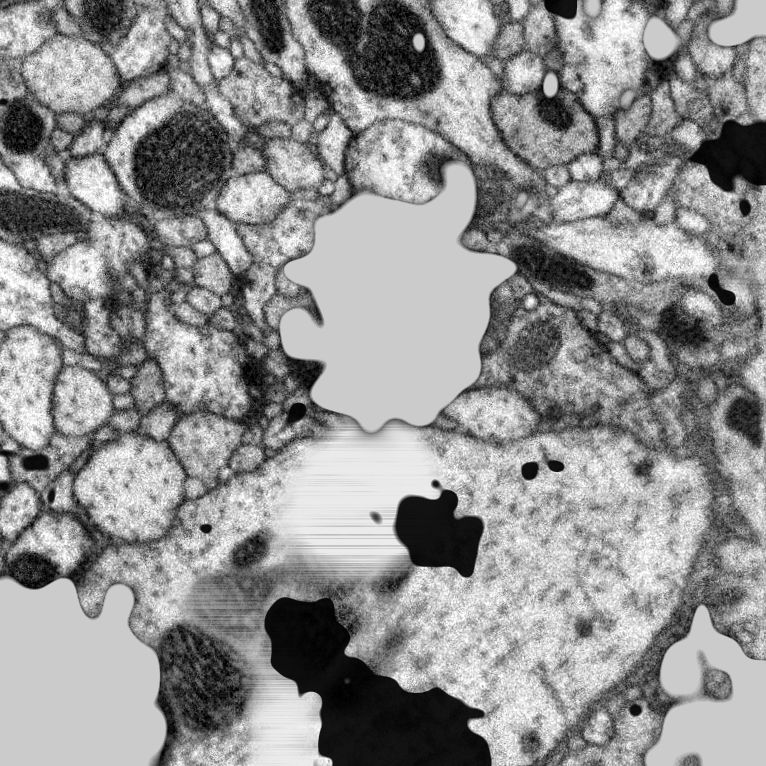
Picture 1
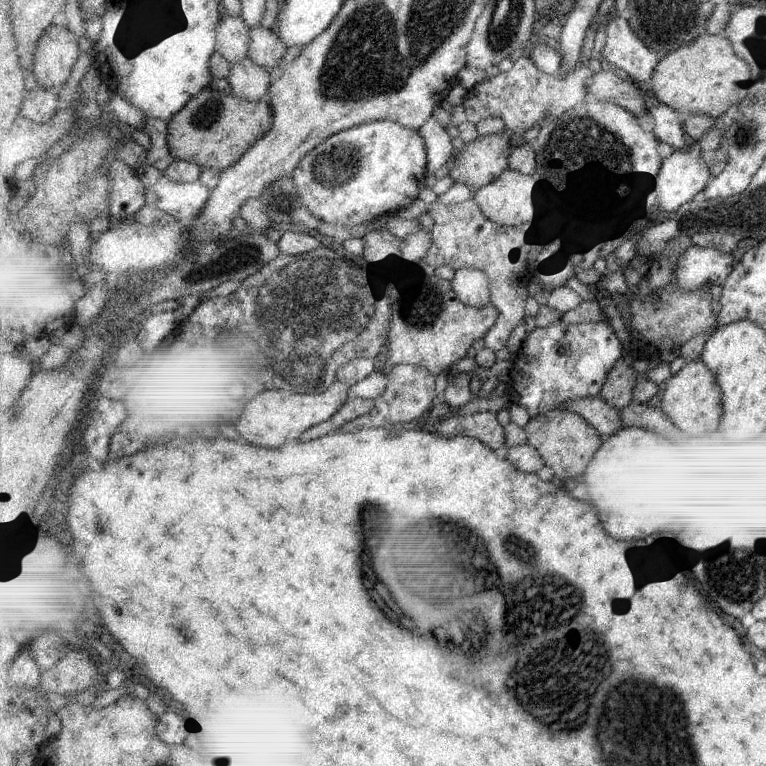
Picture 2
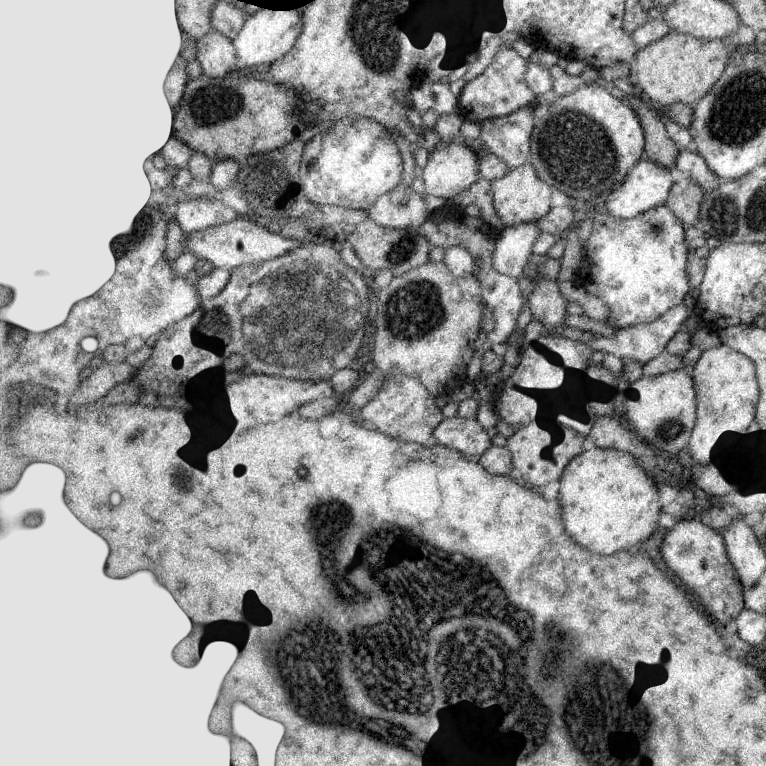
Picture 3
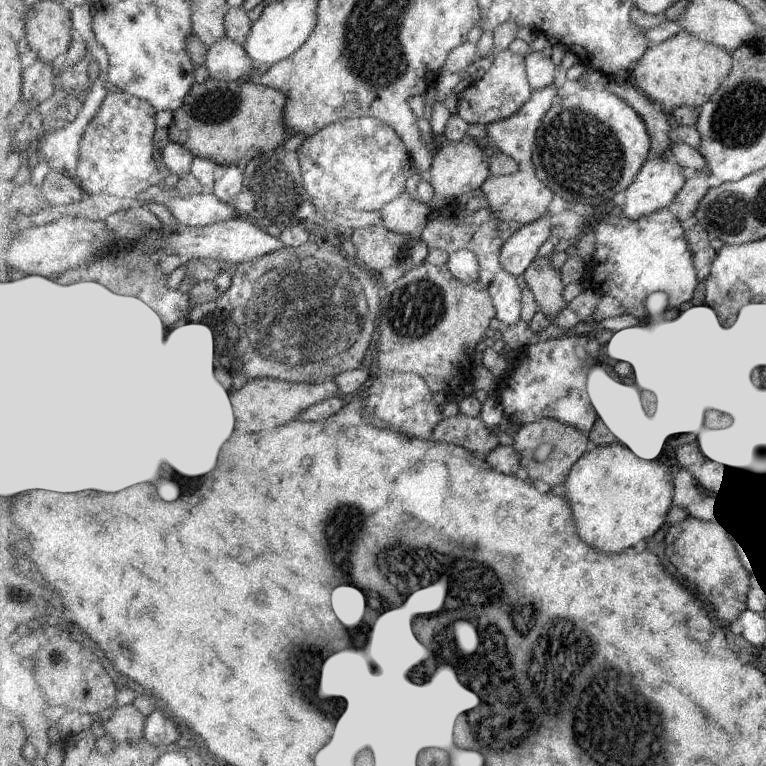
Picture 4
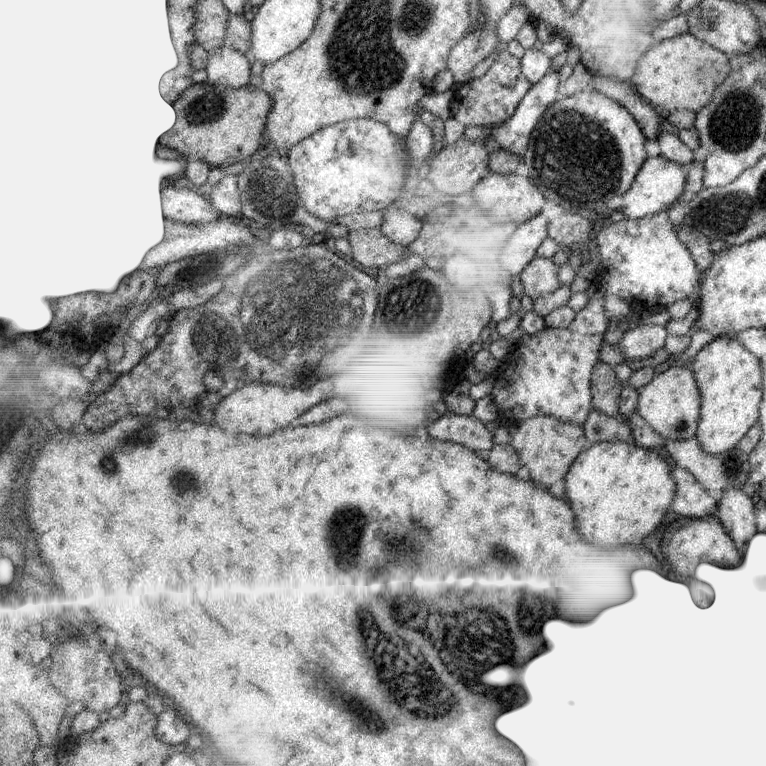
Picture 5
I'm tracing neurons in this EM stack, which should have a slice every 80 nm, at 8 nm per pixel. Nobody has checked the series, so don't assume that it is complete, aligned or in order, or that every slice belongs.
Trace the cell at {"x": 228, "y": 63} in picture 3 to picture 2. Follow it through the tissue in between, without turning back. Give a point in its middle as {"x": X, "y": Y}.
{"x": 248, "y": 80}

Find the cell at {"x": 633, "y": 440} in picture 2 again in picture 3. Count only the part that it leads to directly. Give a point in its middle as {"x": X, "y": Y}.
{"x": 610, "y": 502}

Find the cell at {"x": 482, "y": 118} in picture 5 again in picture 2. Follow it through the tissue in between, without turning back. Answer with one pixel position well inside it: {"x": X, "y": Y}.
{"x": 523, "y": 98}

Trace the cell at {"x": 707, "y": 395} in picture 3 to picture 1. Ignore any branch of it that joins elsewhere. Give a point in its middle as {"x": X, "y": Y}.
{"x": 18, "y": 378}

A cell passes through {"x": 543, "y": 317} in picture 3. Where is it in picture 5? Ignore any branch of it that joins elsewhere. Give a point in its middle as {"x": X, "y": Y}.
{"x": 540, "y": 278}

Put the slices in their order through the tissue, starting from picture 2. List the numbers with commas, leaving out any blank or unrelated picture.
2, 1, 5, 4, 3

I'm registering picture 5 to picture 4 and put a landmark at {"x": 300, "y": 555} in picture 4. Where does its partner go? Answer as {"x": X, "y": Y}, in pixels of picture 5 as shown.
{"x": 292, "y": 556}

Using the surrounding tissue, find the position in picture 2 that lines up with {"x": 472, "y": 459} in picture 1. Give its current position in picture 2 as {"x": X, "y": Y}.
{"x": 293, "y": 459}

